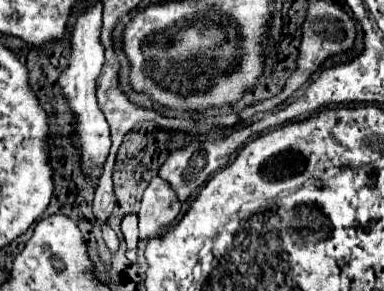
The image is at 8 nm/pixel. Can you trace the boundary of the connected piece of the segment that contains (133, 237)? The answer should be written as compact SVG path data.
M129 214L121 222L121 232L127 242L127 258L137 262L137 242L139 242L139 230L137 230L137 216Z

